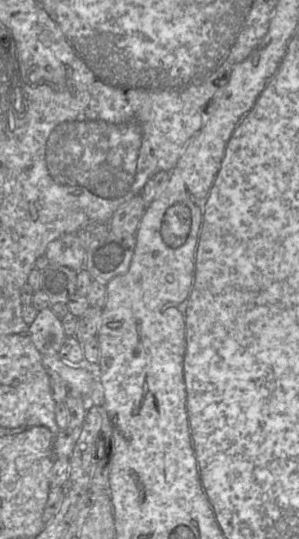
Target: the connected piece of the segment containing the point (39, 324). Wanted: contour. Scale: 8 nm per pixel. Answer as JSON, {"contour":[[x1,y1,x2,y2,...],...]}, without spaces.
{"contour":[[49,308,38,312,33,323,29,325,29,333,41,356,58,354,66,338,61,320]]}

